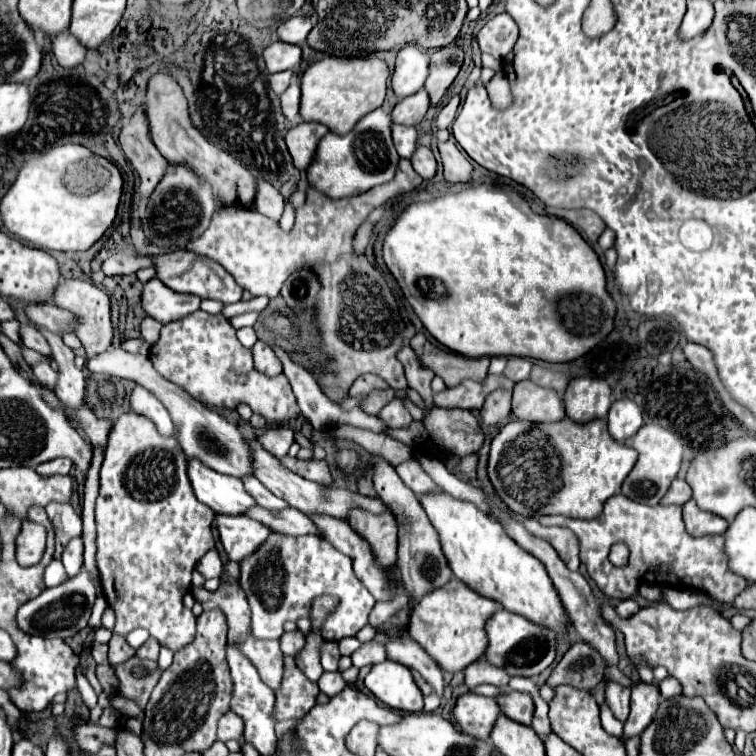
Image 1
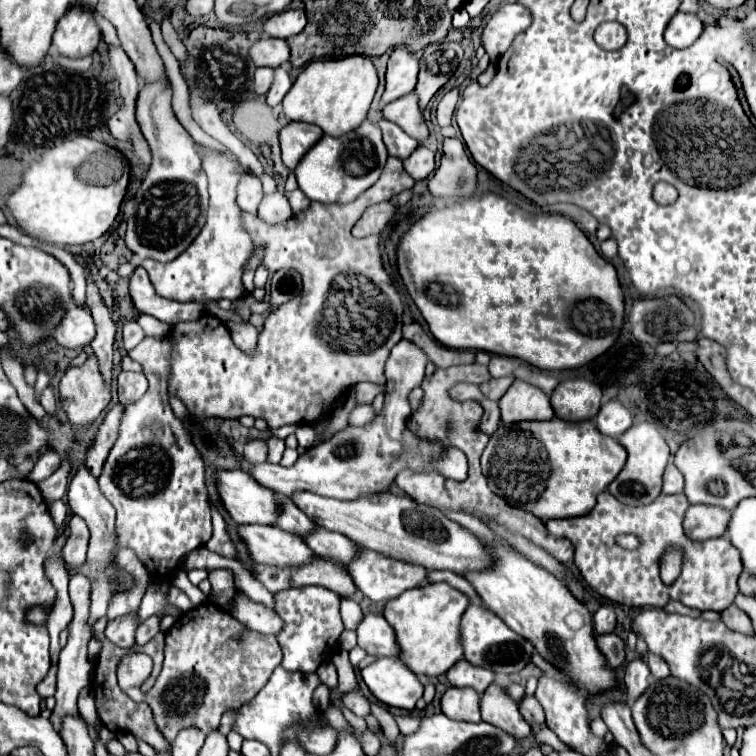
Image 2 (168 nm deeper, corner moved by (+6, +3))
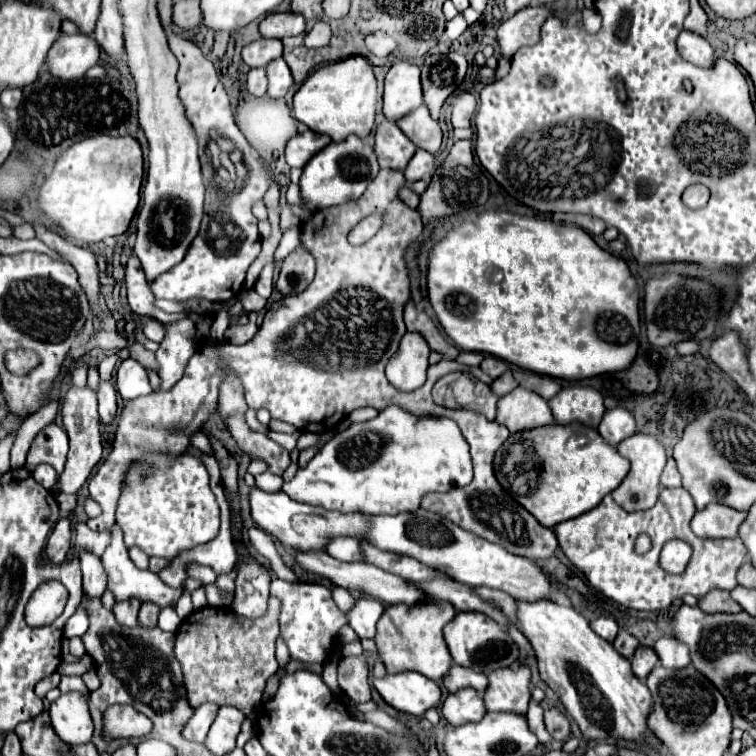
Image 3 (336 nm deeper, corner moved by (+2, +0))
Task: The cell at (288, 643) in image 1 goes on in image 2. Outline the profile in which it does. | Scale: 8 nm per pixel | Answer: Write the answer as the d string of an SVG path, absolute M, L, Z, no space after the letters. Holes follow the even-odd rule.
M245 594L235 596L235 618L247 624L251 630L261 634L279 634L283 630L283 620L263 604L249 600Z

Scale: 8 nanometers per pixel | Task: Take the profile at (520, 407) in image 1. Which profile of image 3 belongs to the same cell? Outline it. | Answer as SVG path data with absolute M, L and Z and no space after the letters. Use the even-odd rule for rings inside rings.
M517 387L499 399L495 421L499 425L505 425L511 433L519 433L541 425L551 425L553 415L543 397L523 387Z

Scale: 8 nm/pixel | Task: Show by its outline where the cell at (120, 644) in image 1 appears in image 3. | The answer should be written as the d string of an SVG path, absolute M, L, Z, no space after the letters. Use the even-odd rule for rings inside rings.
M131 597L131 599L115 603L113 605L113 613L119 619L119 623L123 623L125 627L135 627L139 605L141 605L141 601L137 597Z

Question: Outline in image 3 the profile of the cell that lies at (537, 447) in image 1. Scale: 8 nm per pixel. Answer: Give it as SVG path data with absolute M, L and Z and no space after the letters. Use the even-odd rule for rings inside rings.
M553 423L509 435L495 453L495 475L499 483L543 527L555 527L561 521L587 513L605 495L615 491L627 473L629 461L605 443L597 429L583 427L581 423Z

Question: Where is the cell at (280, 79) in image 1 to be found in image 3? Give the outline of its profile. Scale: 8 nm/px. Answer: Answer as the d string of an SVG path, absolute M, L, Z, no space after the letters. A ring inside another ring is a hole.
M251 69L247 73L247 91L255 97L261 97L265 95L267 91L267 75L265 75L265 69Z

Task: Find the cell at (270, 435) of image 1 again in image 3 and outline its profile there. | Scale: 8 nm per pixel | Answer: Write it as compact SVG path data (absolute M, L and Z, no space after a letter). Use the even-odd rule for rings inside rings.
M265 471L263 475L257 475L255 481L257 481L257 487L261 487L267 493L277 493L283 485L283 479L277 477L277 475L271 475L269 471Z

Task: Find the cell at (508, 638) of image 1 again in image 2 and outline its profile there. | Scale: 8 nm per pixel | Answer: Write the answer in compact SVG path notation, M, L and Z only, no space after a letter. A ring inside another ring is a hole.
M471 602L467 612L463 614L461 620L461 632L463 632L463 650L465 650L465 660L469 660L475 666L491 668L495 674L515 674L521 672L527 662L531 660L529 656L535 652L533 644L513 632L497 614L491 610L483 608L481 604Z

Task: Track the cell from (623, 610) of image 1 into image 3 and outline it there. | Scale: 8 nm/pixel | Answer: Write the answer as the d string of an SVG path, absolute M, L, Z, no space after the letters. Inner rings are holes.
M597 617L597 619L593 619L589 625L591 625L591 629L593 629L601 639L605 639L605 641L609 641L609 643L617 637L617 631L619 631L619 625L617 625L613 619L609 619L609 617Z

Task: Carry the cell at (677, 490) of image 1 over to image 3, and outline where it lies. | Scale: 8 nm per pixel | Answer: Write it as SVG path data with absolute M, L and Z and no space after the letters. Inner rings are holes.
M669 455L667 465L665 465L665 469L663 469L661 485L663 485L663 487L681 487L681 475L679 475L677 465L675 465L675 459L673 459L671 455Z

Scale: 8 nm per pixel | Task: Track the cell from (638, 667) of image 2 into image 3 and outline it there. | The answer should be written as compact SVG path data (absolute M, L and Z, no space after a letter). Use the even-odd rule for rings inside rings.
M639 645L631 657L631 665L633 665L633 673L645 681L647 675L651 673L651 669L659 663L659 657L655 653L653 647L647 647L647 645Z

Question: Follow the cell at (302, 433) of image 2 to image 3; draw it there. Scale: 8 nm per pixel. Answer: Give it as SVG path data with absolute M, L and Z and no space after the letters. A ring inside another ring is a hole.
M269 430L267 436L271 440L280 444L284 449L291 452L296 447L300 435L301 435L300 431L297 431L297 433L293 433L293 434L285 434L285 433L278 433Z

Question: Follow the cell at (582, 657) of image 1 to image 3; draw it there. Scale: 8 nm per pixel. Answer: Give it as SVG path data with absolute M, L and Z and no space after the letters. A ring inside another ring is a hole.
M619 631L619 635L617 635L617 639L613 641L613 645L615 645L615 649L617 649L623 657L631 657L639 643L637 643L637 639L635 639L631 633Z

